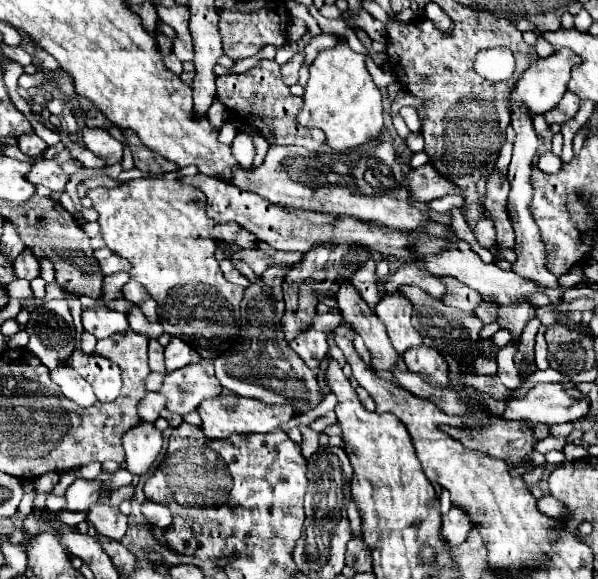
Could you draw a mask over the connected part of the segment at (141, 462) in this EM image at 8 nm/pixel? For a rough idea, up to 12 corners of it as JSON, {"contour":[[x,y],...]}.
{"contour":[[137,424],[123,436],[129,472],[145,474],[161,452],[153,424]]}

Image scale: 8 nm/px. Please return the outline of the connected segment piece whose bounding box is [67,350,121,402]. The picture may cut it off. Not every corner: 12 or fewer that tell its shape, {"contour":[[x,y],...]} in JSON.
{"contour":[[73,350],[67,364],[93,386],[97,400],[119,396],[121,370],[101,356]]}

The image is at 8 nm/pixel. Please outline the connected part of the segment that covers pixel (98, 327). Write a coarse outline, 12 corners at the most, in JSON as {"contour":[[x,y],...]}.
{"contour":[[85,308],[81,320],[95,338],[127,332],[125,314]]}

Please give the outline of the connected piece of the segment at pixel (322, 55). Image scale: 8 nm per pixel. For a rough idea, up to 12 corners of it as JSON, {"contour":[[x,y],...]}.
{"contour":[[345,38],[309,66],[297,122],[333,150],[377,140],[381,92]]}

